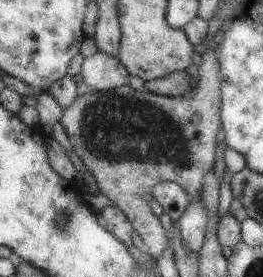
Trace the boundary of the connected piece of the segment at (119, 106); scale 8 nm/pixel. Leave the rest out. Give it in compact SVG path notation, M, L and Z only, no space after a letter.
M219 45L216 47L208 48L201 54L201 63L198 65L200 73L198 75L198 84L196 85L196 93L192 98L184 98L183 96L162 96L161 94L154 94L153 92L146 92L145 90L135 89L131 84L123 86L111 91L101 91L93 89L92 92L78 95L76 100L64 110L61 123L66 129L66 133L73 141L73 149L81 157L86 167L93 173L93 176L97 179L97 183L103 193L109 197L115 204L120 205L123 211L134 222L134 226L138 230L139 235L142 237L145 244L145 253L151 256L154 260L159 259L165 249L169 247L169 239L165 234L165 227L161 223L161 217L157 216L157 213L151 209L151 203L153 203L154 189L161 183L171 180L177 182L186 191L186 194L190 197L190 201L195 198L200 198L202 190L203 177L205 174L214 167L215 163L215 149L217 147L216 135L217 131L222 125L221 120L221 107L222 107L222 77L220 76L220 57L218 56Z

